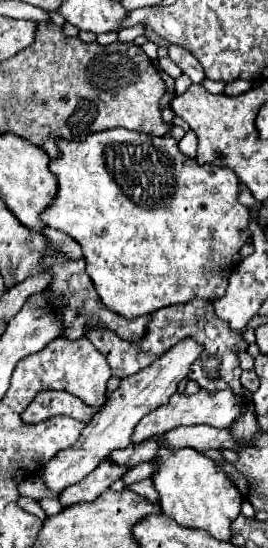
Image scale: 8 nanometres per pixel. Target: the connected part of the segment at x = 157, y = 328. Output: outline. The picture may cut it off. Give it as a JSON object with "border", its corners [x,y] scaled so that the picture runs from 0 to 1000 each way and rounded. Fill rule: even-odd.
{"border":[[[728,544],[720,551],[698,555],[668,555],[668,558],[623,558],[608,566],[586,566],[578,573],[563,573],[563,584],[549,591],[549,606],[519,624],[466,624],[451,620],[429,606],[414,606],[407,599],[347,599],[325,602],[317,609],[347,631],[392,646],[422,686],[429,690],[474,690],[489,682],[511,682],[519,675],[563,668],[601,646],[616,646],[623,639],[638,639],[638,620],[690,620],[690,617],[720,617],[735,628],[757,631],[757,642],[743,646],[743,653],[713,664],[705,675],[705,693],[735,697],[743,708],[772,712],[772,715],[817,715],[817,712],[899,712],[899,672],[892,672],[892,657],[884,646],[922,639],[922,624],[907,620],[899,606],[877,606],[854,599],[854,591],[825,580],[810,580],[802,566],[795,566],[795,547],[750,547]]]}

